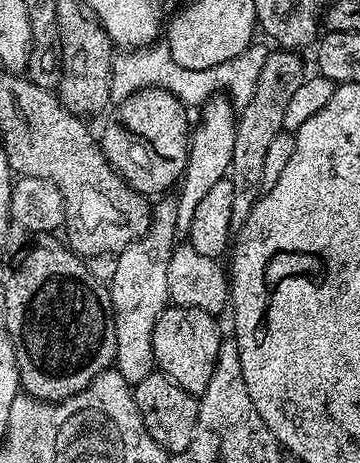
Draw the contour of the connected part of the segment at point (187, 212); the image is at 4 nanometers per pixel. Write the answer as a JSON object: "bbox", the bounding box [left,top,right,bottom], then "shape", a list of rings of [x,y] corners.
{"bbox":[176,96,237,240],"shape":[[[221,96],[212,97],[205,102],[201,111],[203,118],[198,124],[196,121],[193,133],[190,135],[188,166],[185,167],[185,175],[179,186],[181,192],[176,197],[176,236],[179,240],[188,237],[200,199],[215,183],[228,175],[229,166],[234,158],[237,114],[232,101]]]}

